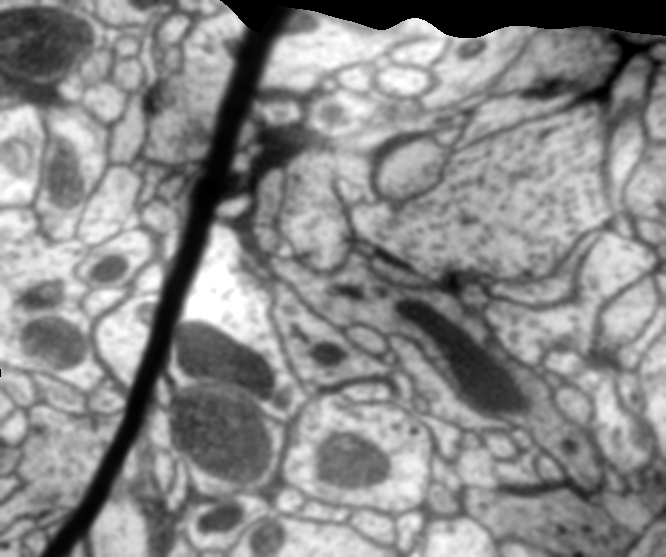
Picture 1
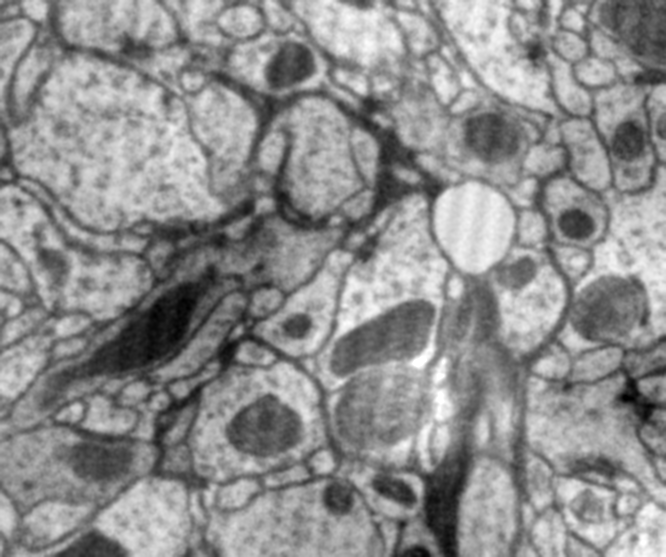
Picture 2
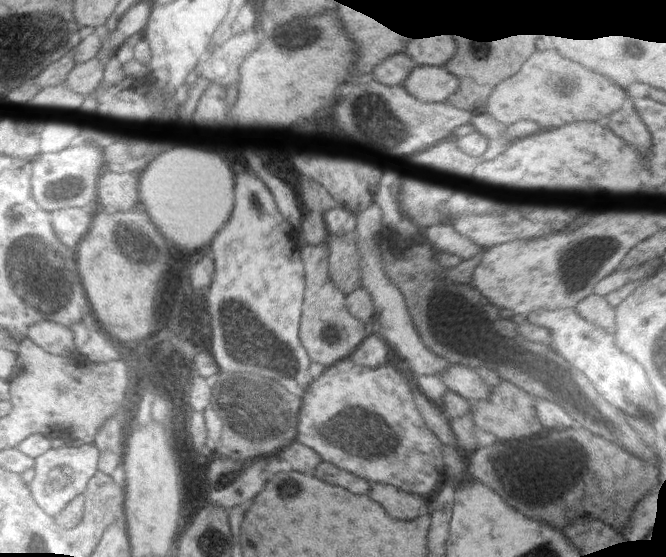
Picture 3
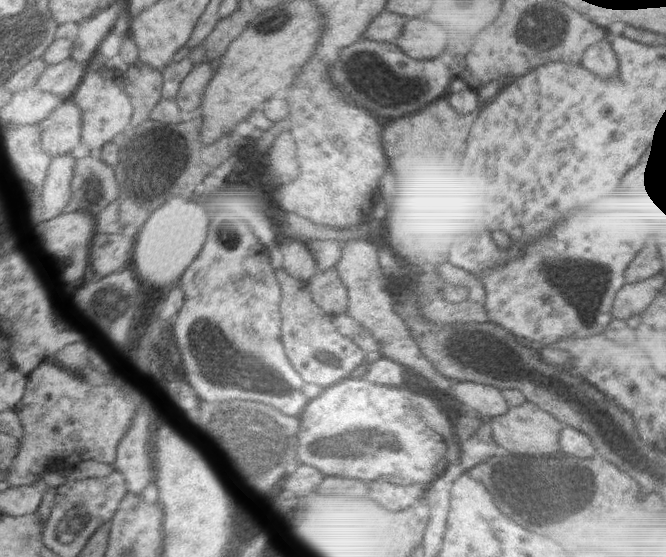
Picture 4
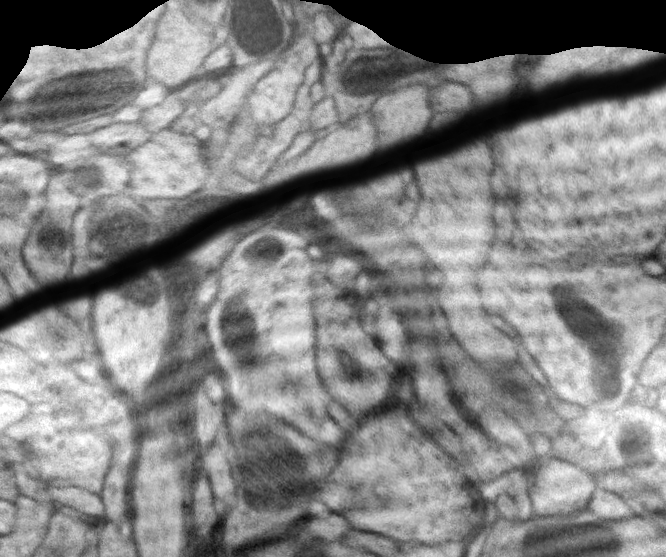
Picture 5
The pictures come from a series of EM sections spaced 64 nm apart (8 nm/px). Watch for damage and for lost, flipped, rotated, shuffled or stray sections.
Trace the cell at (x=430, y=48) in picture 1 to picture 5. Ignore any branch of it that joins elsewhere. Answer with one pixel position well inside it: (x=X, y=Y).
(x=449, y=97)

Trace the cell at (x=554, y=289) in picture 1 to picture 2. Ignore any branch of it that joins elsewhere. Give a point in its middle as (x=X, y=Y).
(x=114, y=243)

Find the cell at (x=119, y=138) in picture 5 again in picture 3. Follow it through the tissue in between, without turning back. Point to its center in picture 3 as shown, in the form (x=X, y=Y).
(x=85, y=78)

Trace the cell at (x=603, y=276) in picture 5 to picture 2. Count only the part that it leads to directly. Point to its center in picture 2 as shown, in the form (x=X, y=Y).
(x=65, y=279)

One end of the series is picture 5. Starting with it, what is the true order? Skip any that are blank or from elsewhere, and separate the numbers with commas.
5, 4, 3, 2, 1

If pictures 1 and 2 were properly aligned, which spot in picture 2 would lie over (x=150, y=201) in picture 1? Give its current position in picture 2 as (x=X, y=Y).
(x=546, y=144)

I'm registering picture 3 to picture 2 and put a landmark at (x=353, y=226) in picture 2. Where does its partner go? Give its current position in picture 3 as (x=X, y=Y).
(x=309, y=215)

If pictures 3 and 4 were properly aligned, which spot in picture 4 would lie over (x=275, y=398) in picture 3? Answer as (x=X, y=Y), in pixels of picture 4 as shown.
(x=270, y=423)

